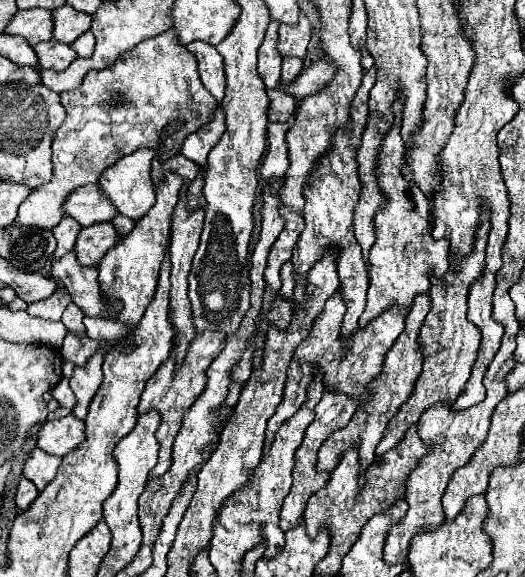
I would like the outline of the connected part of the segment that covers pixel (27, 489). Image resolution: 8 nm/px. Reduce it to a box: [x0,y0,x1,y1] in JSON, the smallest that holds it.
[16,478,38,512]

